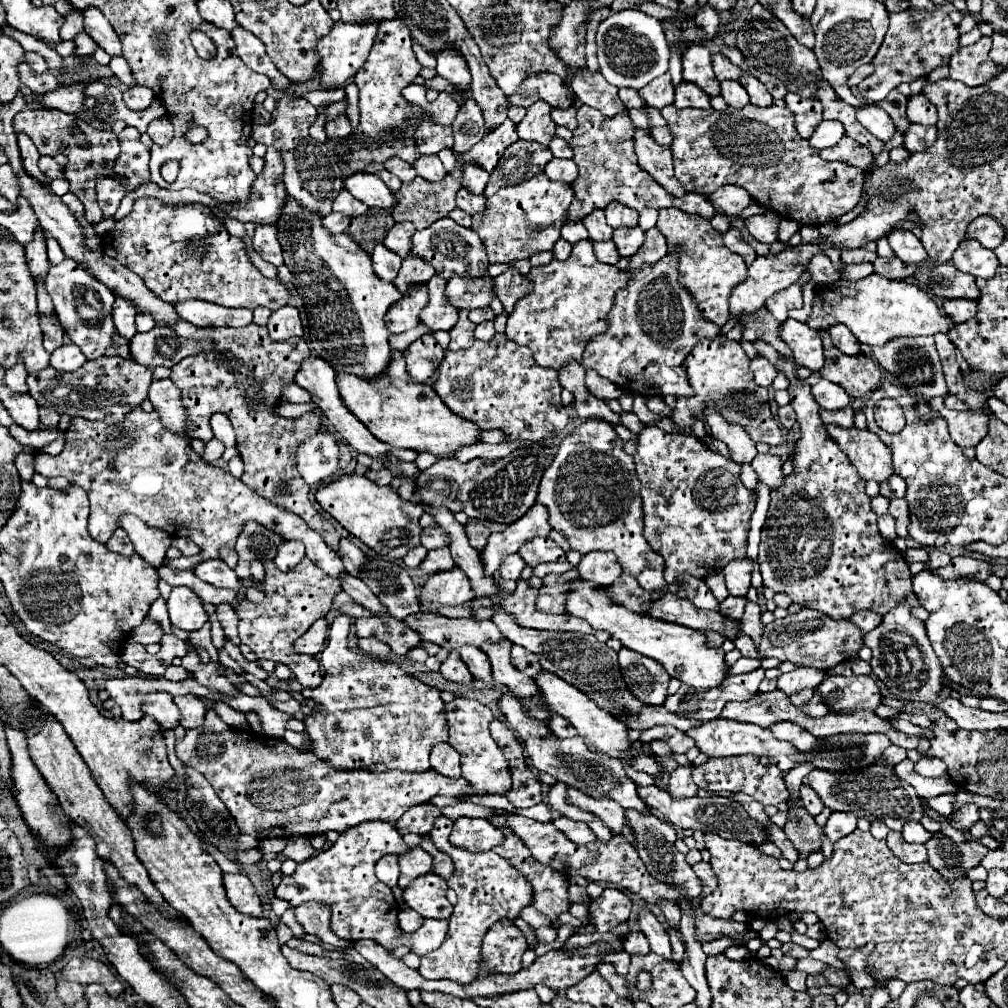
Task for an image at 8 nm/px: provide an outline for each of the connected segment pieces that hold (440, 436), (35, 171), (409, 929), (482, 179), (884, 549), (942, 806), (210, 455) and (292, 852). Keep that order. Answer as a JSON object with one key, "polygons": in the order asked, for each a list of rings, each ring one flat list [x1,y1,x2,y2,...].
{"polygons":[[[397,349,391,351,391,363,385,373,377,375,377,379,361,379,349,373,337,373,335,381,345,407,357,415,357,419,365,423,365,427,379,441,389,443,391,447,405,447,419,453,429,451,437,457,449,457,457,449,477,443,481,433,475,423,465,421,449,411,439,395,435,395,431,385,415,383,405,369,403,353]],[[19,133,17,139,19,139,19,151,21,151,21,161,23,161,25,173,27,173,27,175,33,175,33,179,37,179,39,183,49,185,49,179,47,179,47,177,41,173,41,169,37,167,37,161,39,161,41,155,39,155,37,147,33,145,33,141,31,141,27,135,23,135,23,133]],[[403,907,403,909,399,911,399,927,401,927,405,933,415,933,415,931,421,927,421,923,423,923,423,917,421,917,417,911,413,911,413,909,409,909,409,907]],[[465,165,463,171,463,187,475,195,483,195,483,189,489,181,489,173,477,165]],[[759,339,753,345,789,377,791,405,803,433,797,443,793,473,785,477,785,483,777,491,771,491,771,507,761,531,759,553,763,585,787,593,793,603,821,611,831,619,849,619,863,609,885,615,895,605,917,605,919,601,911,589,909,563,893,543,887,543,879,535,877,515,871,511,865,481,837,443,827,437,811,387,795,379,797,367,781,359,769,343]],[[947,793,947,795,939,795,933,799,933,811,941,813,943,817,949,817,955,809,955,795]],[[211,439,211,441,207,443,207,447,205,447,205,453,203,453,201,457,203,457,203,461,213,463,213,461,221,459,223,451,225,451,225,445,223,445,221,441,217,441,217,439]],[[291,837,283,855,287,859,293,859,295,863,303,863,305,859,311,859,315,855,315,851,313,851,311,843,305,841,305,837]]]}

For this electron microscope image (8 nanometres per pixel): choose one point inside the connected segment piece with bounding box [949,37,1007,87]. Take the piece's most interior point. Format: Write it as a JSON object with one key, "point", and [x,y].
{"point":[971,65]}

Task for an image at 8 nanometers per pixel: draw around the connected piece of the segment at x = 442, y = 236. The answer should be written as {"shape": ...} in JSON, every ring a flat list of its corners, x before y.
{"shape":[[449,217,435,221,431,227,423,229,423,231,415,231,411,243,413,243,411,253,425,259,427,263,431,263,435,267,437,275,441,275,443,279,451,279,453,275,465,275,465,273,469,273,471,277,479,277,479,275,487,273,489,261,487,261,487,253,485,253,485,247,481,243,479,235,473,229,457,225]]}

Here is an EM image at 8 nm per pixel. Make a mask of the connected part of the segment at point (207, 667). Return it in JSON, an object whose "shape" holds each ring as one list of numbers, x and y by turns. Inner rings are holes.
{"shape":[[189,651,187,657,183,657,183,667,187,671,193,673,193,677,201,683,201,685,207,685,209,689,215,689,215,691,221,691,225,695,235,695,237,689,229,683,229,679,225,677,225,673,219,671,221,663,215,663,215,661,209,661,209,663,203,663,201,657,197,655,197,651]]}

